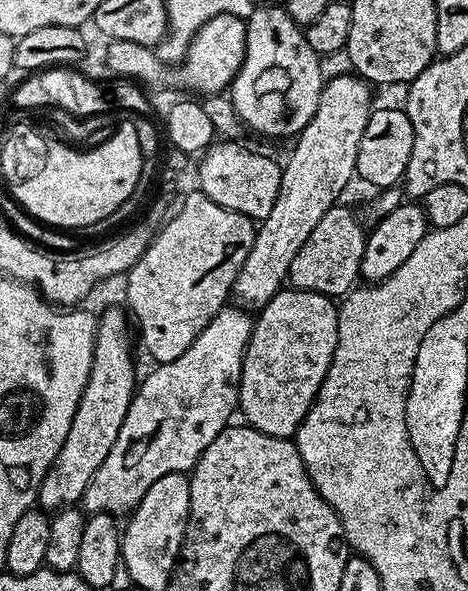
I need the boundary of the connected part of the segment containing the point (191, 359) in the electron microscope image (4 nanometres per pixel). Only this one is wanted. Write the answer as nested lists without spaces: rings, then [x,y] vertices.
[[[226,304],[195,336],[191,348],[183,352],[176,360],[154,365],[149,375],[138,381],[133,392],[133,399],[127,408],[127,416],[123,416],[123,428],[119,428],[119,436],[115,436],[115,444],[111,444],[111,452],[107,452],[107,460],[99,464],[99,472],[91,476],[91,484],[83,492],[79,503],[80,509],[86,515],[111,514],[114,516],[128,516],[133,509],[147,496],[147,488],[168,474],[184,474],[192,471],[193,465],[203,456],[207,444],[223,432],[225,426],[230,425],[229,418],[238,409],[239,384],[241,383],[241,369],[243,356],[253,331],[254,319],[249,318],[250,311],[237,304]]]

